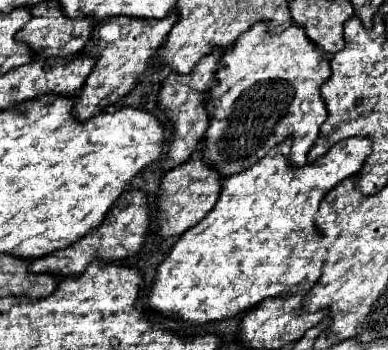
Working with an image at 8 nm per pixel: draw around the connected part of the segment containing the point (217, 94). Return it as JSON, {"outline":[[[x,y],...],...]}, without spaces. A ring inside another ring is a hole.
{"outline":[[[255,23],[219,61],[219,83],[209,91],[207,101],[211,125],[201,143],[205,161],[215,165],[223,177],[229,177],[243,171],[243,163],[255,163],[269,149],[293,137],[289,159],[293,165],[305,165],[321,123],[327,119],[327,105],[319,87],[329,75],[325,51],[301,27],[291,25],[283,33],[269,35],[265,23]]]}

